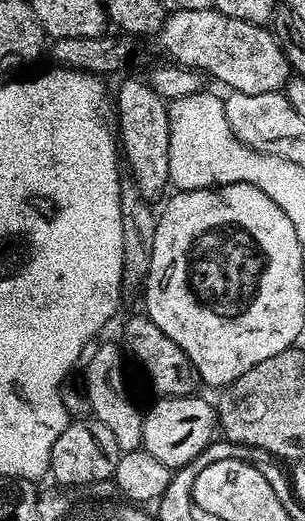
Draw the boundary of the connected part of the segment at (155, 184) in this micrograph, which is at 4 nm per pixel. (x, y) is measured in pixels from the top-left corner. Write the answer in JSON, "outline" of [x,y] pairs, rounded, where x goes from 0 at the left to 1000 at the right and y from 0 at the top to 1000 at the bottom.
{"outline":[[[462,148],[420,152],[387,173],[380,250],[407,282],[410,309],[413,303],[426,309],[423,332],[436,334],[459,369],[482,384],[528,382],[531,363],[557,349],[557,215],[548,190],[518,182]]]}

